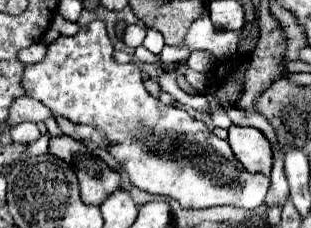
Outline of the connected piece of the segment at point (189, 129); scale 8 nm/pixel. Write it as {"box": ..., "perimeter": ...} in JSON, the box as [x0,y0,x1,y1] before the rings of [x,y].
{"box":[23,20,271,210],"perimeter":[[[99,20],[87,24],[87,28],[75,36],[59,36],[53,44],[49,44],[43,62],[25,66],[23,88],[27,96],[43,102],[53,114],[63,116],[75,124],[91,124],[103,130],[111,140],[111,156],[121,162],[123,172],[141,190],[175,198],[183,208],[209,208],[229,204],[253,210],[265,202],[267,190],[271,188],[271,178],[243,170],[243,164],[239,164],[235,158],[229,142],[217,138],[205,122],[191,118],[181,108],[165,106],[153,98],[143,86],[141,70],[137,64],[117,64],[113,60],[113,44],[109,42],[105,24]]]}

